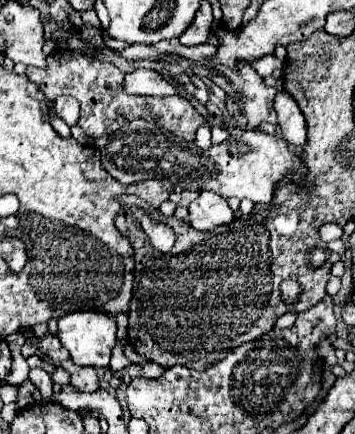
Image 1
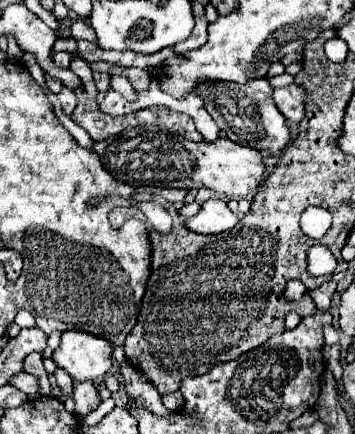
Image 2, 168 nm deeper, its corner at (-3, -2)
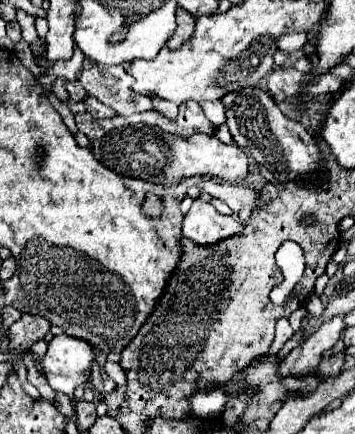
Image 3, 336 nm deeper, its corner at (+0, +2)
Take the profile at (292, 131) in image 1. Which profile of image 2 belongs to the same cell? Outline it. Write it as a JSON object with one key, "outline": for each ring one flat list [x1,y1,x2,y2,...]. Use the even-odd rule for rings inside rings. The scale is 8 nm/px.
{"outline":[[289,84,285,88,275,90,273,98,275,98,277,108,281,110,281,114,289,122,301,122,303,120,303,116,305,116,305,98,307,98,303,88,299,88,295,84]]}

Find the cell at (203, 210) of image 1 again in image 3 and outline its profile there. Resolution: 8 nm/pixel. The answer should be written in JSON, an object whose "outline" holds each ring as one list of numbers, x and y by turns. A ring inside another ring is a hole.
{"outline":[[194,200,190,212,184,216,182,234,198,244,214,244,238,232,242,232,242,224,236,216,220,214,204,200]]}

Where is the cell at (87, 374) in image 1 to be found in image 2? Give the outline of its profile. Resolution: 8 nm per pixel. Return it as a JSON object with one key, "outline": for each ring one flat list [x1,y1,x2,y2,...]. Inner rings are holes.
{"outline":[[73,382,73,400,75,400,75,412,81,416,91,414,99,406,99,394,95,384,89,382]]}

